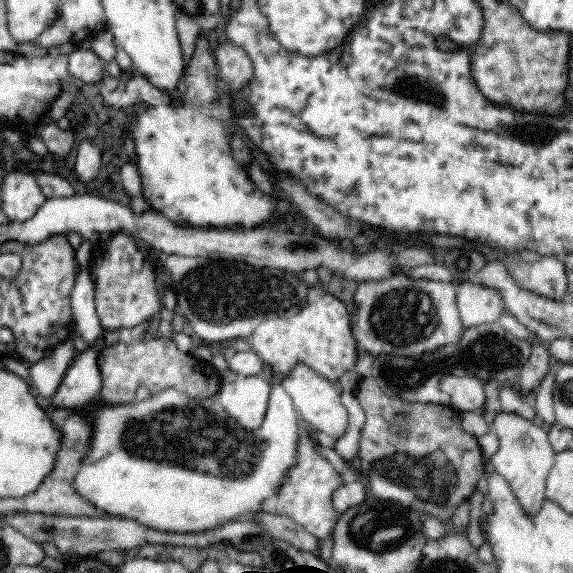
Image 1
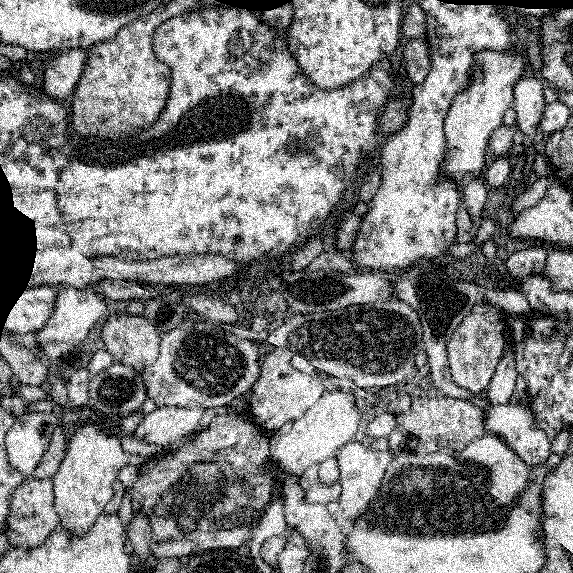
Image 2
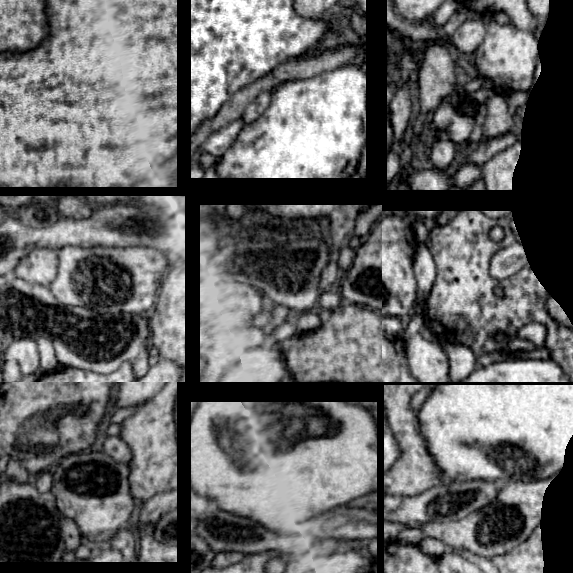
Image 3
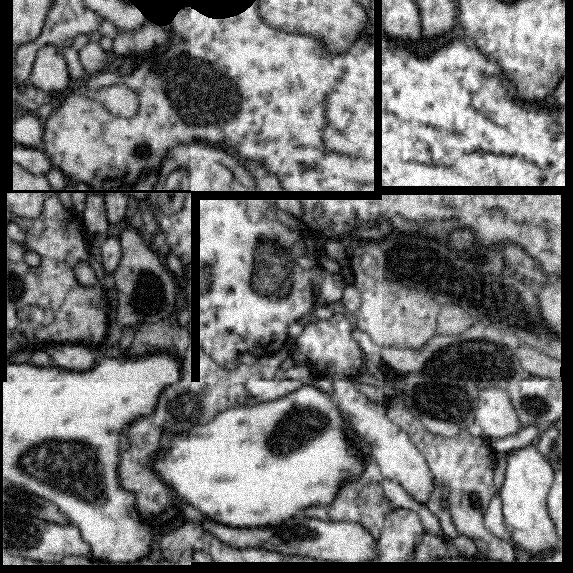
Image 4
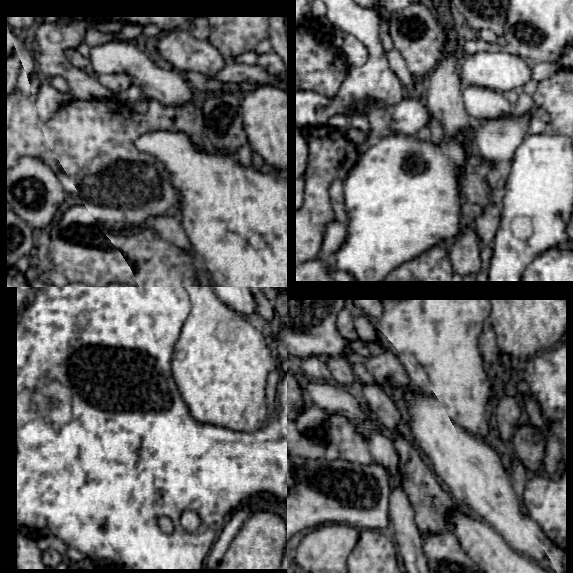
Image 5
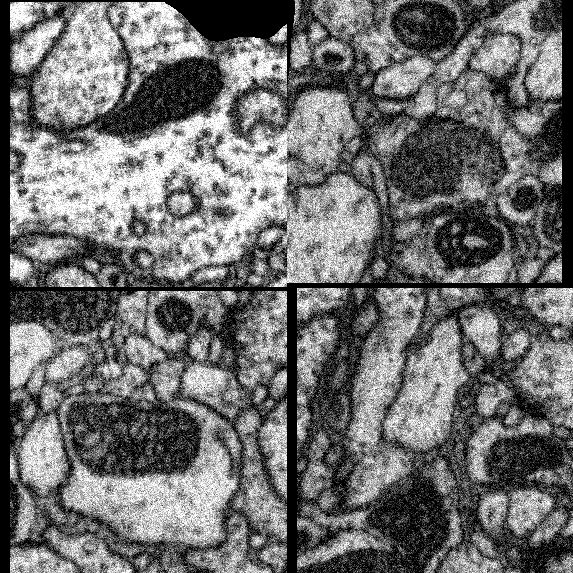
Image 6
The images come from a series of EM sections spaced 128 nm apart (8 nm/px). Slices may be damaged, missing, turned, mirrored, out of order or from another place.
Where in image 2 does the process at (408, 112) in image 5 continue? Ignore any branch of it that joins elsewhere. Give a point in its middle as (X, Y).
(516, 424)

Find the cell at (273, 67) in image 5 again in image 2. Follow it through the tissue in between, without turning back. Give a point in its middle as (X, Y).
(119, 390)

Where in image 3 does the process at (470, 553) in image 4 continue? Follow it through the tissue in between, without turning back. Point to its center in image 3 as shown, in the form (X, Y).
(16, 470)

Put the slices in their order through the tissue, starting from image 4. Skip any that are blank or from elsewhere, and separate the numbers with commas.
4, 3, 1, 2, 6, 5

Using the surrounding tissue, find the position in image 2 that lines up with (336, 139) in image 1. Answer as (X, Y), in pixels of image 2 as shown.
(268, 177)

